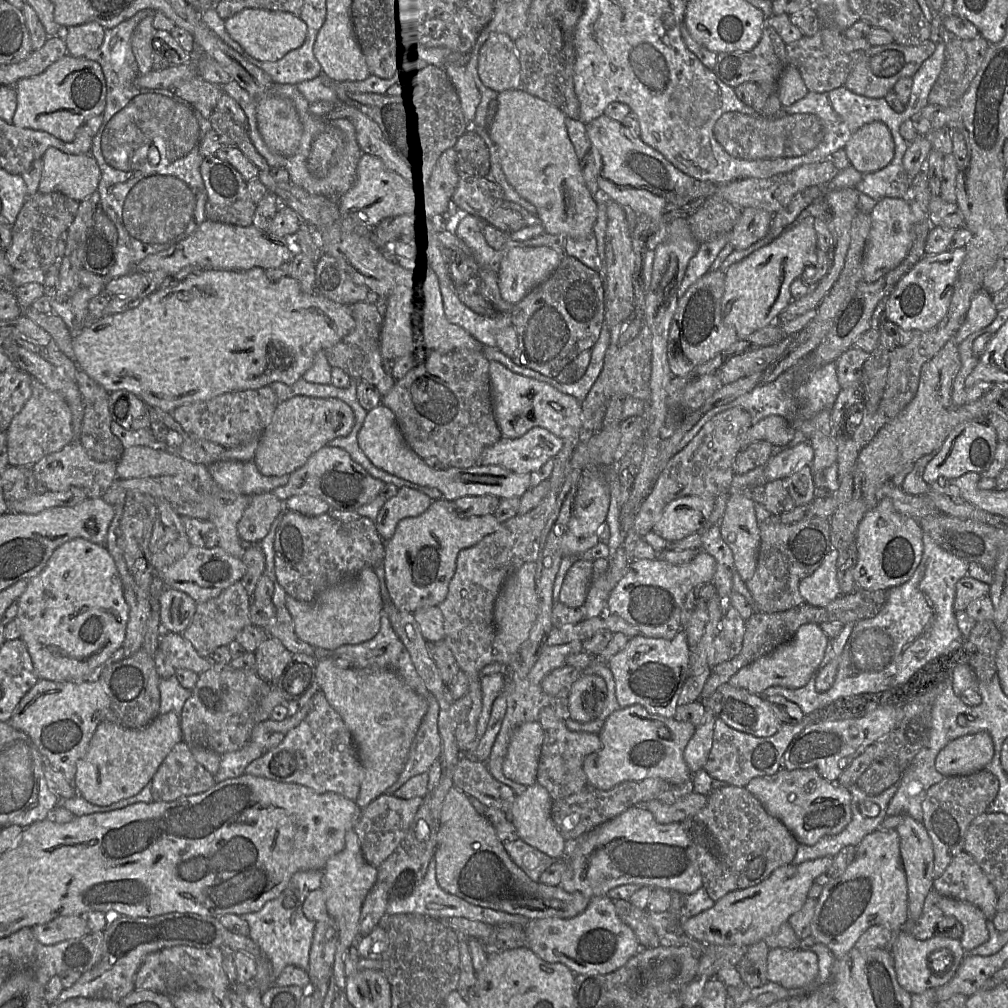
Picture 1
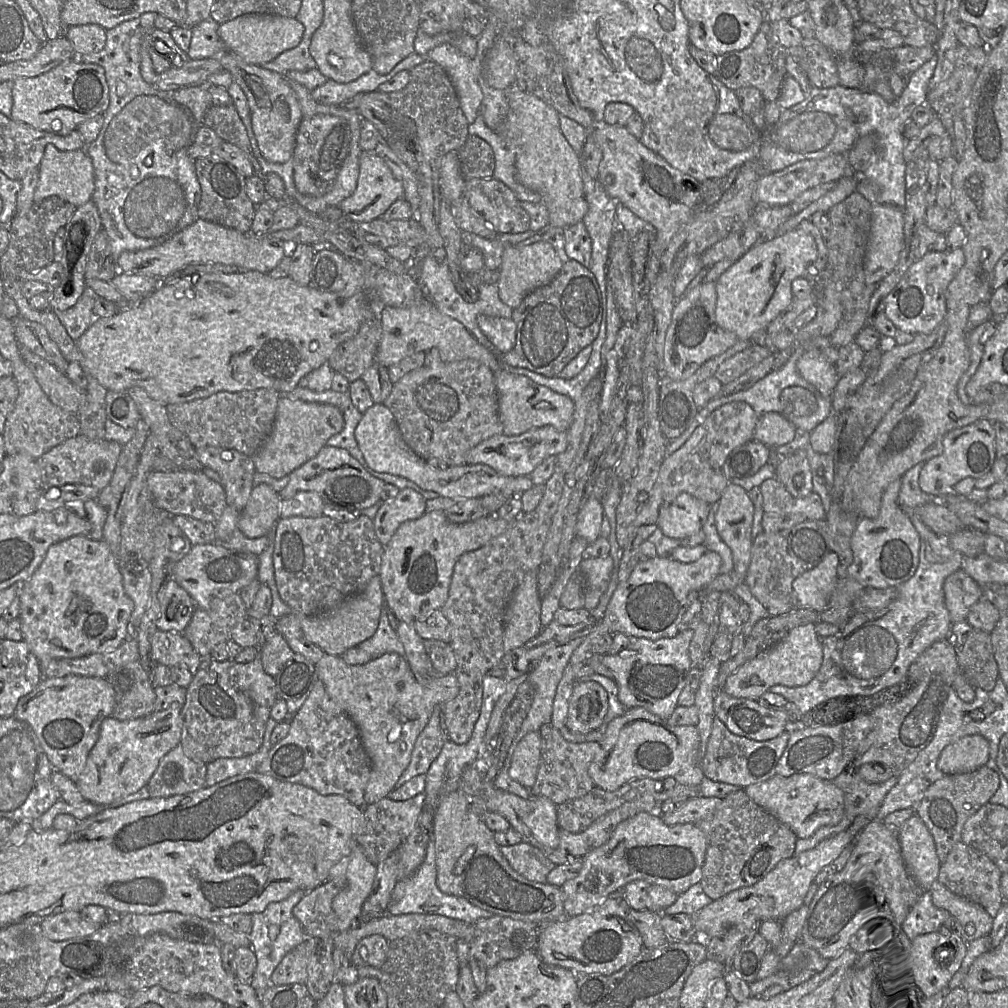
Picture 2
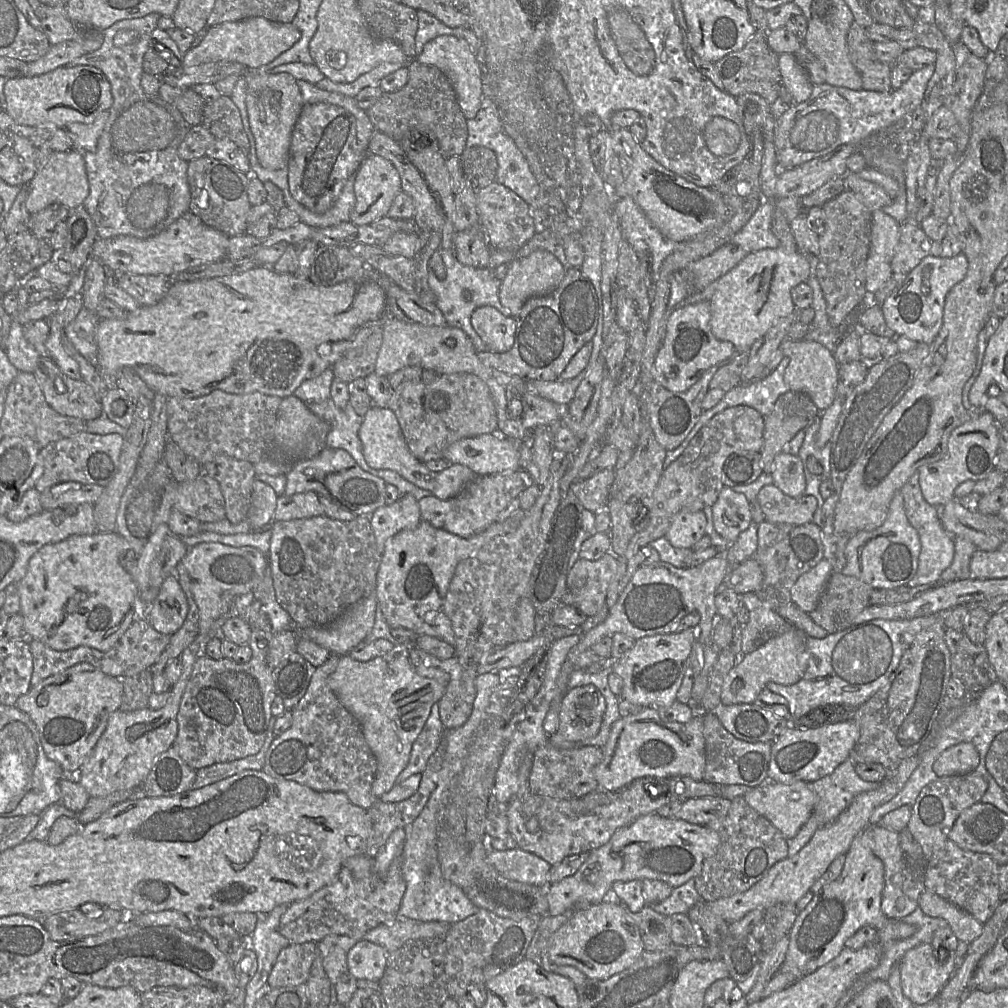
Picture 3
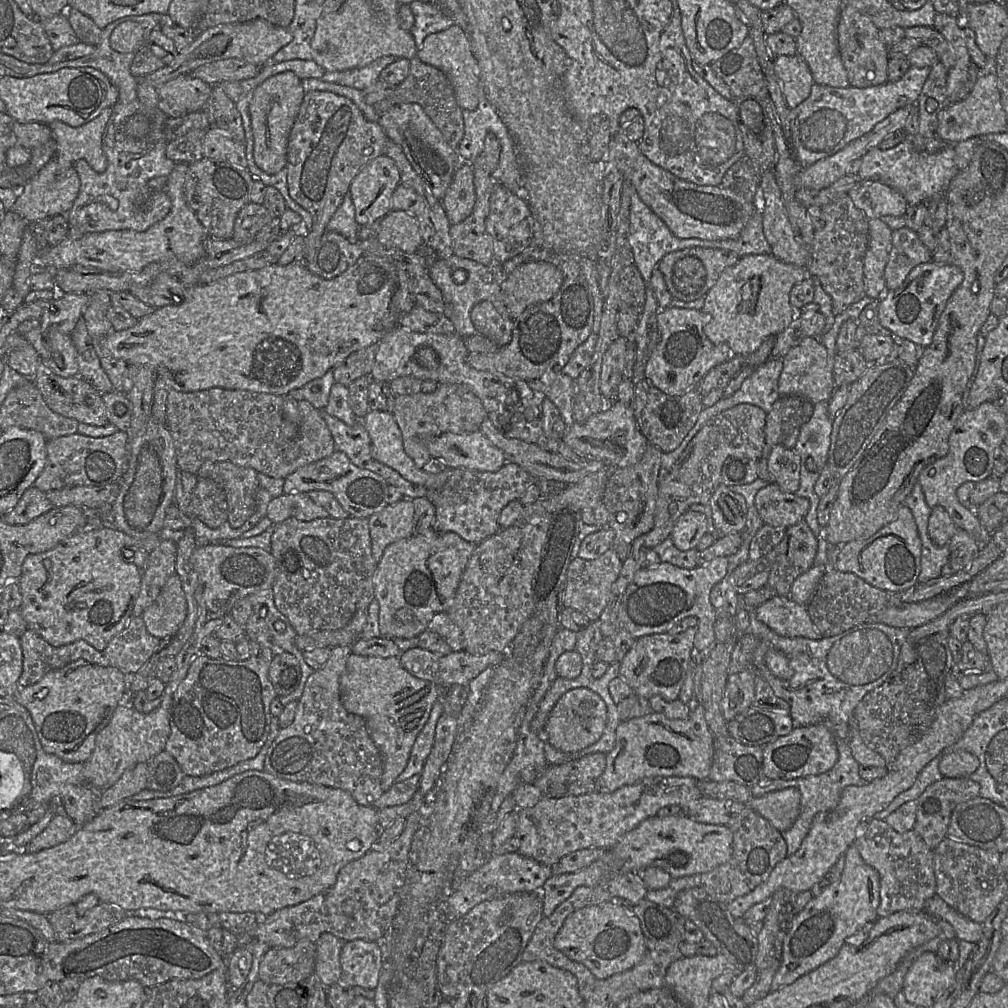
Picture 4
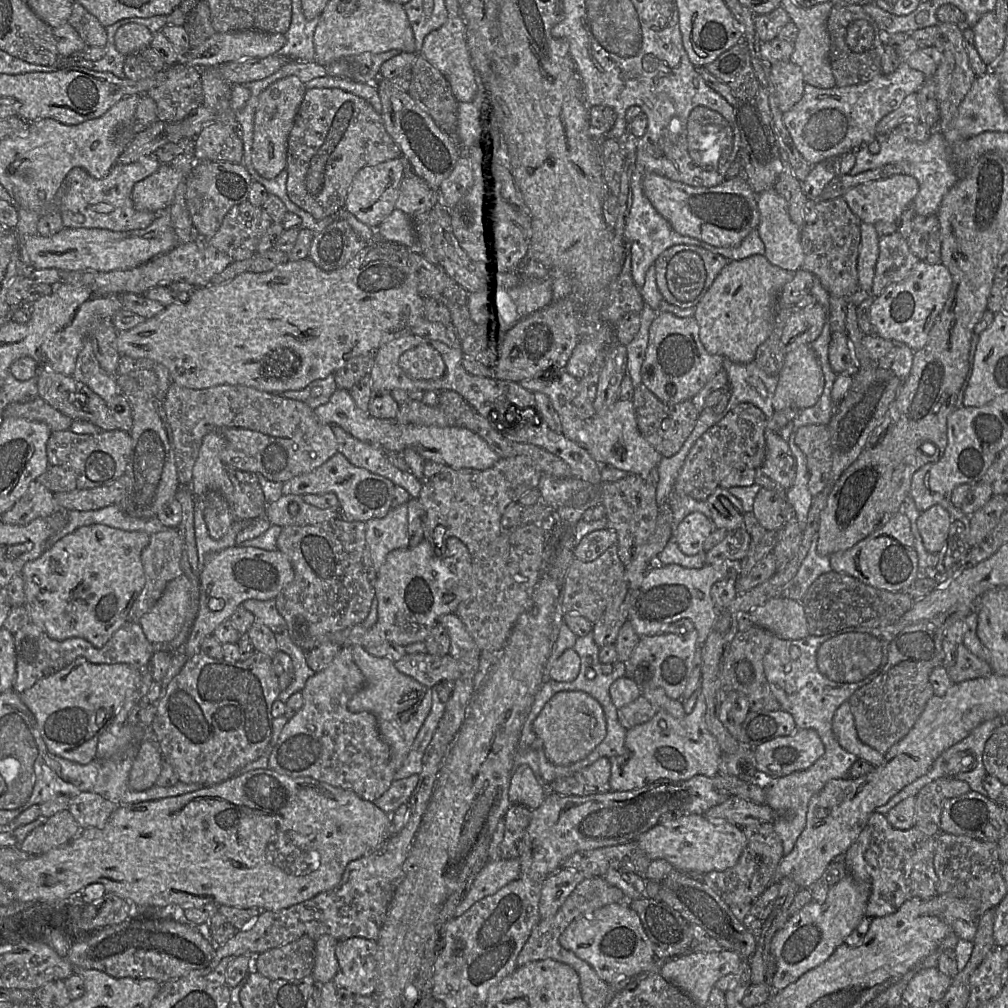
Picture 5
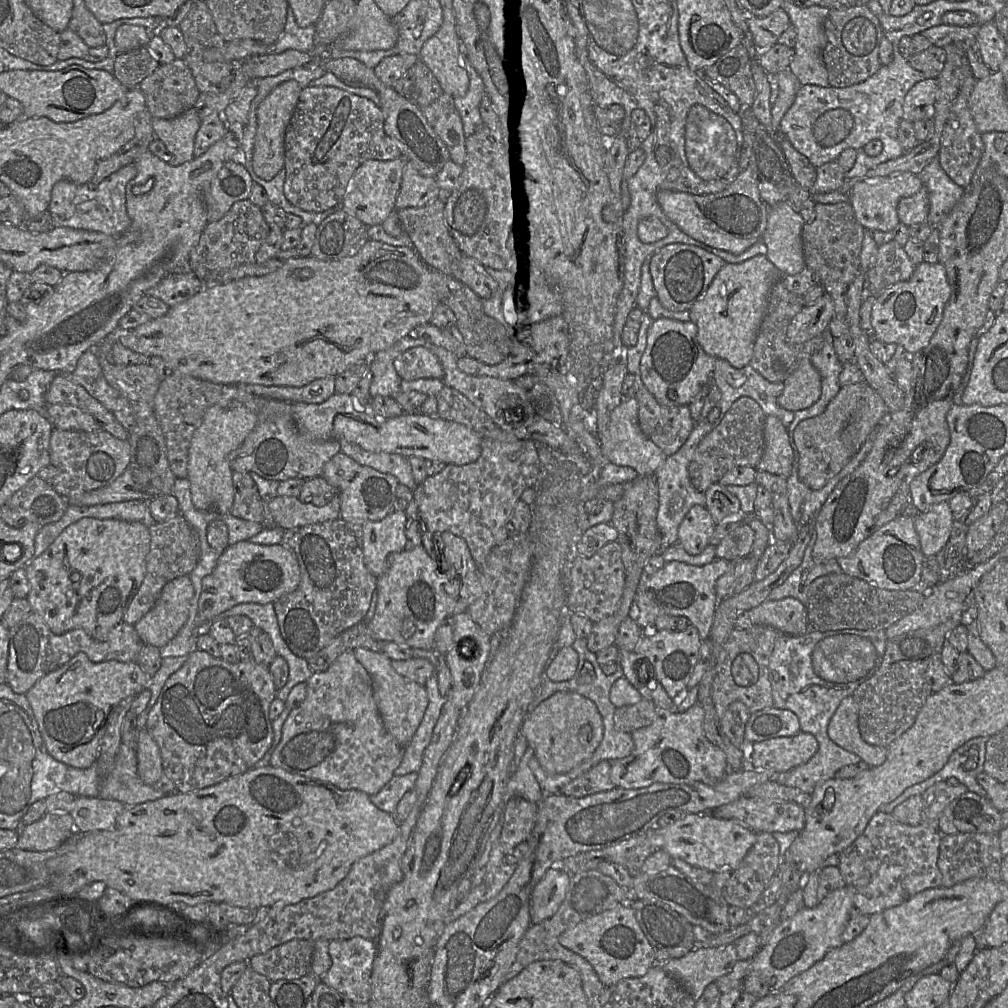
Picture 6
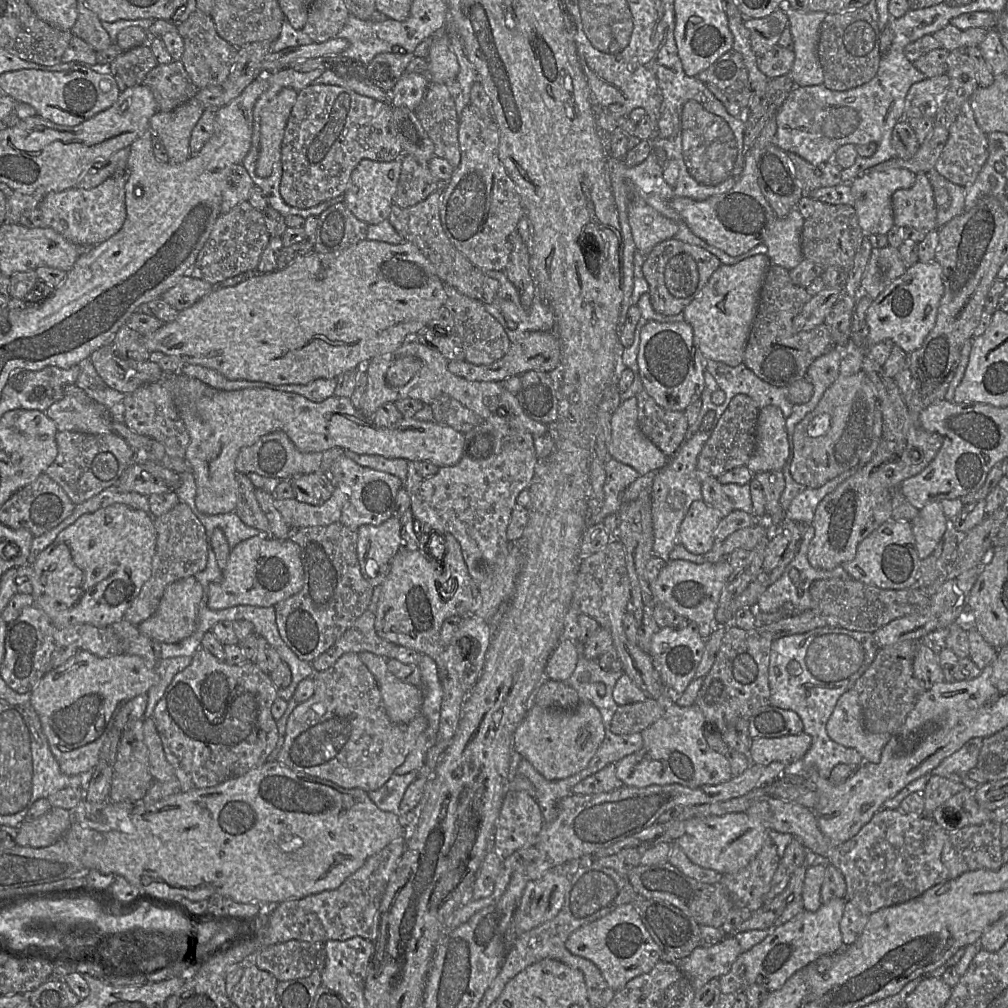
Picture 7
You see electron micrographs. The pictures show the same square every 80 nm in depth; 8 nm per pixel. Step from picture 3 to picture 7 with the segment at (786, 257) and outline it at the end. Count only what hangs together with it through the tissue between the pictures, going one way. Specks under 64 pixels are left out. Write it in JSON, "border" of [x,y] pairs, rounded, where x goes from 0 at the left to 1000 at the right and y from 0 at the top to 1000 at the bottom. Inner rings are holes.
{"border":[[[749,253],[728,263],[714,263],[706,272],[695,291],[678,308],[679,319],[685,321],[688,329],[688,340],[700,357],[717,359],[725,364],[737,360],[738,349],[749,316],[754,289],[764,260],[761,253]]]}

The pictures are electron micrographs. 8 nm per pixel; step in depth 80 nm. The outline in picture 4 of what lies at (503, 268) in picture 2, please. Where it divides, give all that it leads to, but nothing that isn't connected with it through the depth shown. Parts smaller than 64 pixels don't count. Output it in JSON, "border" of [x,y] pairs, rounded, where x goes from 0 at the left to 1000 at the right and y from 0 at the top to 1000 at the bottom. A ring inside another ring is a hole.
{"border":[[[525,260],[512,265],[497,282],[506,315],[512,316],[526,303],[546,298],[559,278],[556,266],[545,260]]]}

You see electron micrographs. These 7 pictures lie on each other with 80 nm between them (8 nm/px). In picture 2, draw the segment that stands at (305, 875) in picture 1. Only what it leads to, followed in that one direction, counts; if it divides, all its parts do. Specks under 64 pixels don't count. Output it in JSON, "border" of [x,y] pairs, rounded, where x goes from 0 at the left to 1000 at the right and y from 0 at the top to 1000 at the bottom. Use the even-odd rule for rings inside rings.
{"border":[[[295,883],[284,892],[268,896],[260,906],[251,906],[250,924],[247,927],[249,940],[254,947],[255,959],[248,972],[249,979],[254,983],[257,992],[261,984],[269,977],[269,968],[281,949],[290,941],[301,936],[305,930],[297,913],[291,908],[292,900],[305,885]]]}

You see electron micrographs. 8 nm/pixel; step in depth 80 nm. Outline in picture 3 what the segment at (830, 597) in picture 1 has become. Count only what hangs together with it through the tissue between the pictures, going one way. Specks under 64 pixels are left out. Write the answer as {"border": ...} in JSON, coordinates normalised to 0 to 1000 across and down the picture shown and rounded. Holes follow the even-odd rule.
{"border":[[[816,554],[807,563],[792,572],[785,583],[785,594],[795,605],[806,607],[826,567],[824,559]]]}

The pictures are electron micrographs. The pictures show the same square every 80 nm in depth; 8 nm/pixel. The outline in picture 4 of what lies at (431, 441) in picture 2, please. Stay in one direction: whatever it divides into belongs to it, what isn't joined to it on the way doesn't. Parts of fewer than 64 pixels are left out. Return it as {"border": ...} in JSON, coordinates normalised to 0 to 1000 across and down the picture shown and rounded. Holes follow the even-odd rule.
{"border":[[[435,380],[429,390],[412,390],[392,394],[390,413],[398,427],[401,446],[415,464],[427,456],[424,444],[427,436],[439,430],[467,430],[476,427],[484,410],[477,397],[460,381]]]}

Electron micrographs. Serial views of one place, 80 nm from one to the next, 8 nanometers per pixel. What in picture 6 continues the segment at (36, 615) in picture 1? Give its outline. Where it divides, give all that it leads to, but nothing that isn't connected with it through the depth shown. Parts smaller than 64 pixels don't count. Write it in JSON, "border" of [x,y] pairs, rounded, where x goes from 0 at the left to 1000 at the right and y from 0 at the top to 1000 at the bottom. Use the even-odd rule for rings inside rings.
{"border":[[[84,513],[68,521],[58,531],[58,533],[42,550],[34,552],[24,563],[29,576],[29,588],[26,593],[29,596],[32,607],[39,609],[51,627],[56,630],[63,629],[72,624],[81,624],[92,634],[104,636],[110,624],[122,616],[124,605],[127,603],[143,575],[145,570],[145,552],[148,548],[149,537],[150,532],[148,524],[137,517]]]}

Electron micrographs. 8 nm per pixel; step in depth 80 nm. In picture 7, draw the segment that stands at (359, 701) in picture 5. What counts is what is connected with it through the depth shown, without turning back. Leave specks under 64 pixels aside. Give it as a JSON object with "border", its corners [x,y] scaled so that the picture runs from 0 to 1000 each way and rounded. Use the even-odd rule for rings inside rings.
{"border":[[[368,647],[355,648],[357,655],[371,671],[386,713],[403,718],[419,707],[419,682],[398,676],[384,663],[384,654]]]}

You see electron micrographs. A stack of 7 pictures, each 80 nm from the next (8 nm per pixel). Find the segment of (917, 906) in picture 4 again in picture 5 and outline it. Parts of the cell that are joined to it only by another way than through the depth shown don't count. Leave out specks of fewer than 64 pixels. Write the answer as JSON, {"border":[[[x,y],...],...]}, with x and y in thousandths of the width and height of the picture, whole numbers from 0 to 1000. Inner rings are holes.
{"border":[[[868,805],[837,846],[840,866],[850,874],[864,876],[859,909],[877,910],[889,905],[900,893],[908,890],[922,893],[931,888],[928,843],[929,830],[918,827],[909,819],[901,823],[889,822],[881,815],[879,809]]]}

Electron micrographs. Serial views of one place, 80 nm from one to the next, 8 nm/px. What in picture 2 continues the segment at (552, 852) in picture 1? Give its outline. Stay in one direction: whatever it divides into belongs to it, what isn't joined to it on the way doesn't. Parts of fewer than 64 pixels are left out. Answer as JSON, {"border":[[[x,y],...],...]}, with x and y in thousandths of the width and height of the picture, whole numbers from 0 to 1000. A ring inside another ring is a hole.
{"border":[[[526,791],[525,808],[520,817],[527,828],[540,840],[551,842],[555,838],[555,820],[552,811],[552,799],[544,792]]]}

